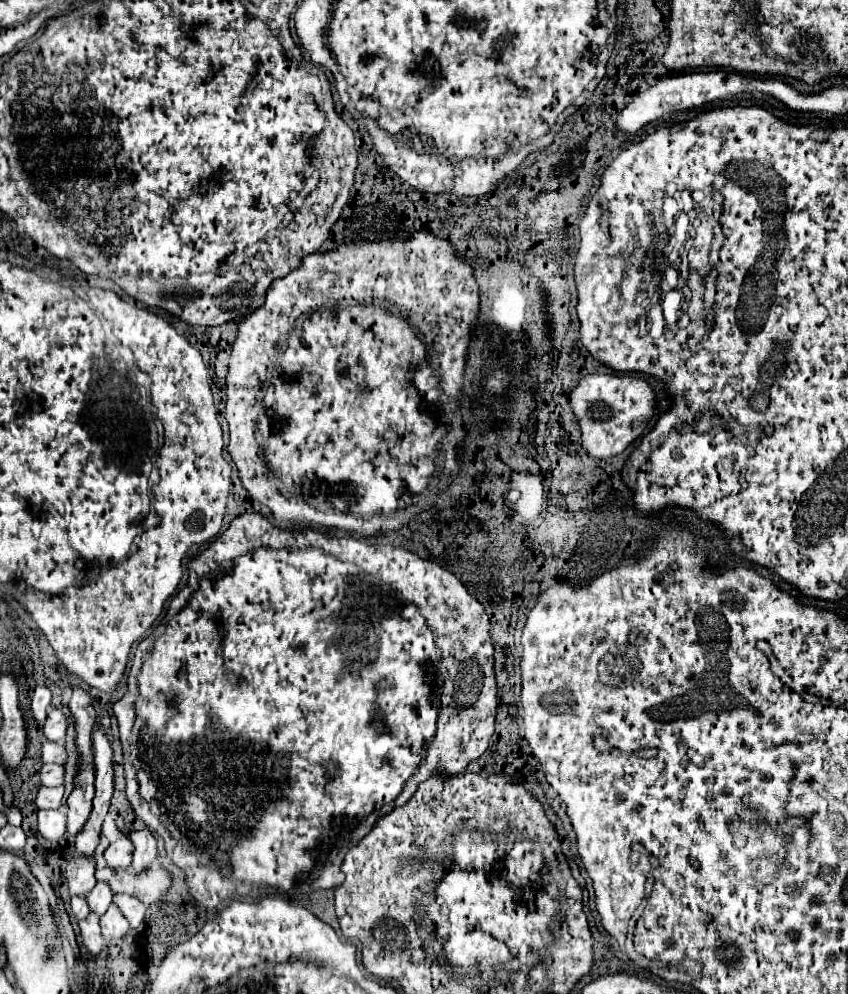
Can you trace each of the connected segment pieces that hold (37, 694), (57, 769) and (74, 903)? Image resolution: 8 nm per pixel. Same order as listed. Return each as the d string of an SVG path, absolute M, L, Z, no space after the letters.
M38 686L34 690L34 696L32 696L32 712L36 716L38 722L44 722L46 720L46 712L50 708L50 700L52 700L52 694L46 686Z
M44 764L40 770L42 786L60 786L64 784L64 766L62 764Z
M72 896L72 900L70 900L70 906L72 906L72 912L74 912L76 920L80 920L80 918L86 918L86 916L90 914L88 902L86 902L82 896Z

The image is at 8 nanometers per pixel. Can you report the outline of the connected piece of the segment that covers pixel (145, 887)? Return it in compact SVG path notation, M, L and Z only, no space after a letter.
M106 866L102 870L96 870L96 880L108 882L114 894L132 894L144 904L154 904L160 902L164 892L168 892L174 876L162 866L146 868L142 872L114 870Z

